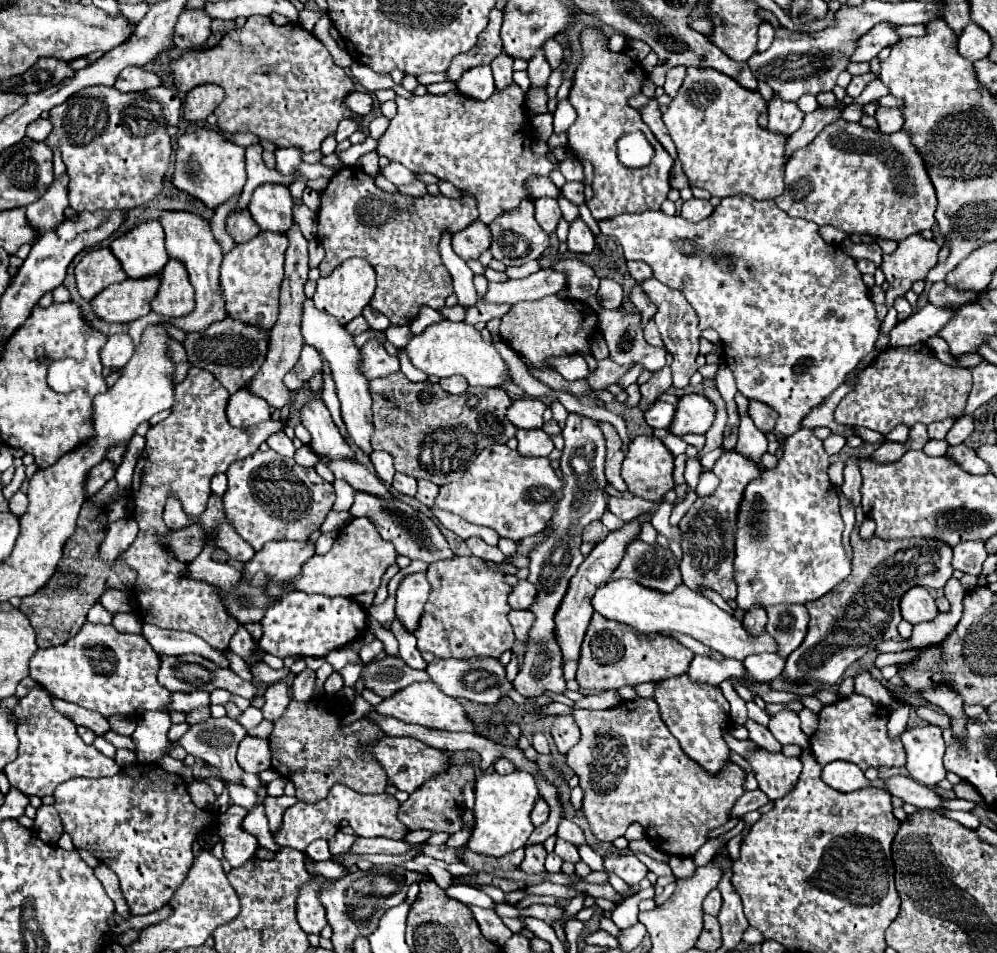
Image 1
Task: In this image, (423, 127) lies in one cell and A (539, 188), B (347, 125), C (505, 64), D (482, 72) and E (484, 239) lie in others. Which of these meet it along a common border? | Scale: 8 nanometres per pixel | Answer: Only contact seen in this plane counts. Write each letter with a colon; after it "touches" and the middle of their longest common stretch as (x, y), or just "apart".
A: touches (528, 179)
B: apart
C: touches (504, 88)
D: touches (474, 99)
E: touches (482, 221)

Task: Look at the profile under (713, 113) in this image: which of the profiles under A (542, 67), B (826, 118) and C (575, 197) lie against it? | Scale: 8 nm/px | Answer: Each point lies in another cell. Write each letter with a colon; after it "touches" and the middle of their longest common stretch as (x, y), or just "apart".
A: apart
B: touches (785, 148)
C: apart

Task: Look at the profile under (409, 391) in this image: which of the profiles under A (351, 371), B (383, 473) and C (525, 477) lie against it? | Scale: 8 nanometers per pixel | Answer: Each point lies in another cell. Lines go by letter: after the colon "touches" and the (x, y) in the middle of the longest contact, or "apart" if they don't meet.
A: touches (372, 416)
B: touches (391, 455)
C: touches (471, 463)

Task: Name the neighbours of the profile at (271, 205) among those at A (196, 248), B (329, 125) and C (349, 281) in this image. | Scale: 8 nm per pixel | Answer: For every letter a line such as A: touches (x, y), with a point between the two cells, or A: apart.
A: apart
B: apart
C: apart

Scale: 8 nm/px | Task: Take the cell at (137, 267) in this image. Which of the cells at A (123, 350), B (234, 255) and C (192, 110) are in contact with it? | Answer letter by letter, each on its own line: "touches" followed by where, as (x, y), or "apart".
A: apart
B: apart
C: apart

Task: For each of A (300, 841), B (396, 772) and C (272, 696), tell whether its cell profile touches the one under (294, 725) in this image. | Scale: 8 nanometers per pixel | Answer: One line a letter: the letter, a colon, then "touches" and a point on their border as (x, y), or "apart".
A: touches (347, 787)
B: touches (381, 765)
C: touches (284, 711)

